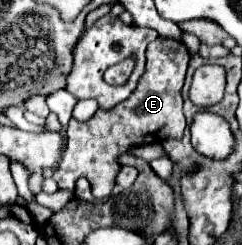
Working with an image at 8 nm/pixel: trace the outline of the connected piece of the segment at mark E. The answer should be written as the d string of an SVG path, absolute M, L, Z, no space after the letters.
M157 37L147 47L147 71L141 77L137 89L131 97L111 111L97 111L89 121L81 123L71 119L67 127L67 151L57 171L45 171L47 177L53 177L59 189L75 189L79 177L87 177L93 187L93 197L103 199L111 193L115 185L115 175L121 169L117 157L127 153L133 145L149 145L163 143L173 137L179 139L185 131L185 115L183 115L183 99L181 87L185 79L185 71L189 65L189 51L185 43L177 39Z

